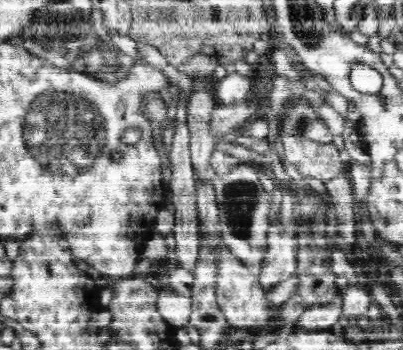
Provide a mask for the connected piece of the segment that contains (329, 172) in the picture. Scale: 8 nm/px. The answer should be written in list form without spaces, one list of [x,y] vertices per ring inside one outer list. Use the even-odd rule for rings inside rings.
[[[284,129],[279,135],[285,158],[296,166],[303,177],[310,175],[325,183],[346,172],[348,165],[341,161],[340,153],[333,143],[322,144],[306,136],[284,132]]]

